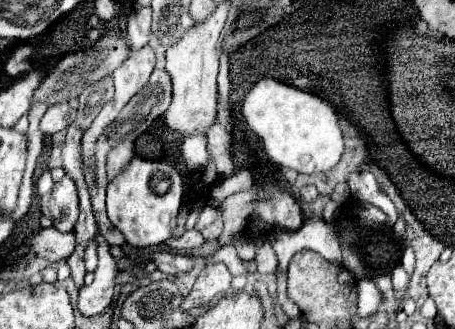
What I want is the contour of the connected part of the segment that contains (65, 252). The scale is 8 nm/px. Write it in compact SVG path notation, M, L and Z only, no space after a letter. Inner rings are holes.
M54 226L42 228L34 238L32 238L32 248L40 258L46 258L50 262L66 260L74 252L76 240L72 232L58 232Z

